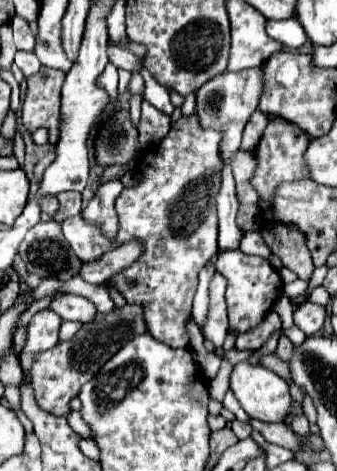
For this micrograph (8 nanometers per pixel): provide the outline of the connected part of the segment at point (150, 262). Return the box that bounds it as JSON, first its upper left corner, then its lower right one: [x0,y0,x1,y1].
[62,114,220,348]

